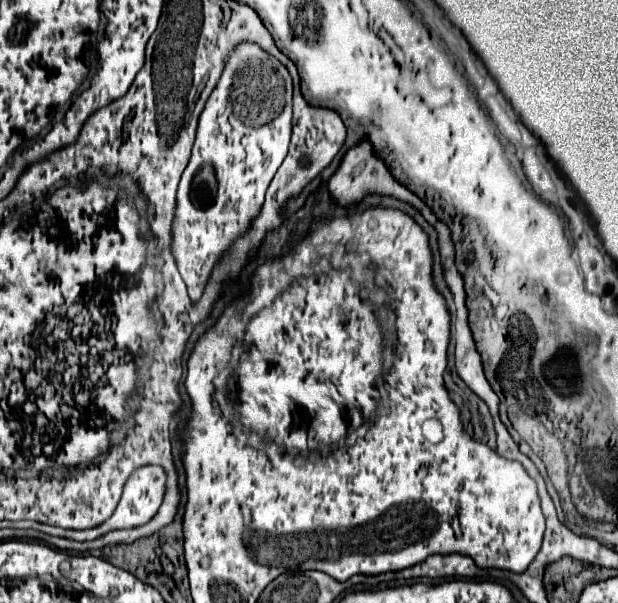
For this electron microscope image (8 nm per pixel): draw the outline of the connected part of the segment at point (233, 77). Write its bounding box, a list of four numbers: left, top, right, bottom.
[172,44,292,300]

